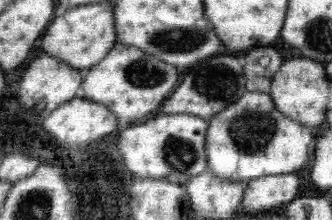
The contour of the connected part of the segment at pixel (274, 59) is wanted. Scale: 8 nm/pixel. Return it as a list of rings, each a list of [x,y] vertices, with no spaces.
[[[271,46],[249,49],[243,65],[246,88],[250,92],[269,92],[273,76],[284,59]]]

